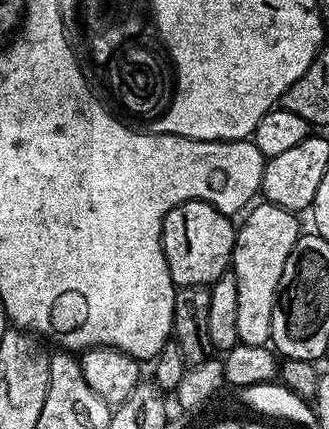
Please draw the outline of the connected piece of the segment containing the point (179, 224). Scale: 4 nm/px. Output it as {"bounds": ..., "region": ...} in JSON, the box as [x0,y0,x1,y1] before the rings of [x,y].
{"bounds":[161,199,237,287],"region":[[[189,199],[167,212],[161,230],[161,244],[174,287],[209,287],[216,279],[223,277],[225,271],[230,270],[233,247],[237,244],[237,227],[233,222],[230,216],[224,215],[213,204],[204,203],[202,199]]]}

